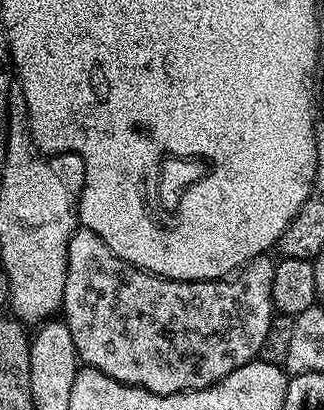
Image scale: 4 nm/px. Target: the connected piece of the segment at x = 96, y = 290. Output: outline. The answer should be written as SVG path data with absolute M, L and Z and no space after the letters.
M78 228L70 236L70 248L68 249L68 267L66 268L66 288L64 289L64 305L62 307L62 321L70 328L70 336L74 340L77 359L85 367L102 372L114 380L124 382L127 386L137 386L143 390L149 390L155 394L177 394L183 390L201 390L207 386L213 386L218 380L230 376L234 368L242 368L242 364L253 361L259 355L262 348L262 340L266 340L266 332L270 332L273 309L270 296L270 284L274 284L274 268L276 262L261 256L240 267L235 274L223 278L211 278L201 282L183 282L173 278L162 278L158 274L149 274L146 270L140 270L137 266L131 266L126 260L122 260L94 232Z

